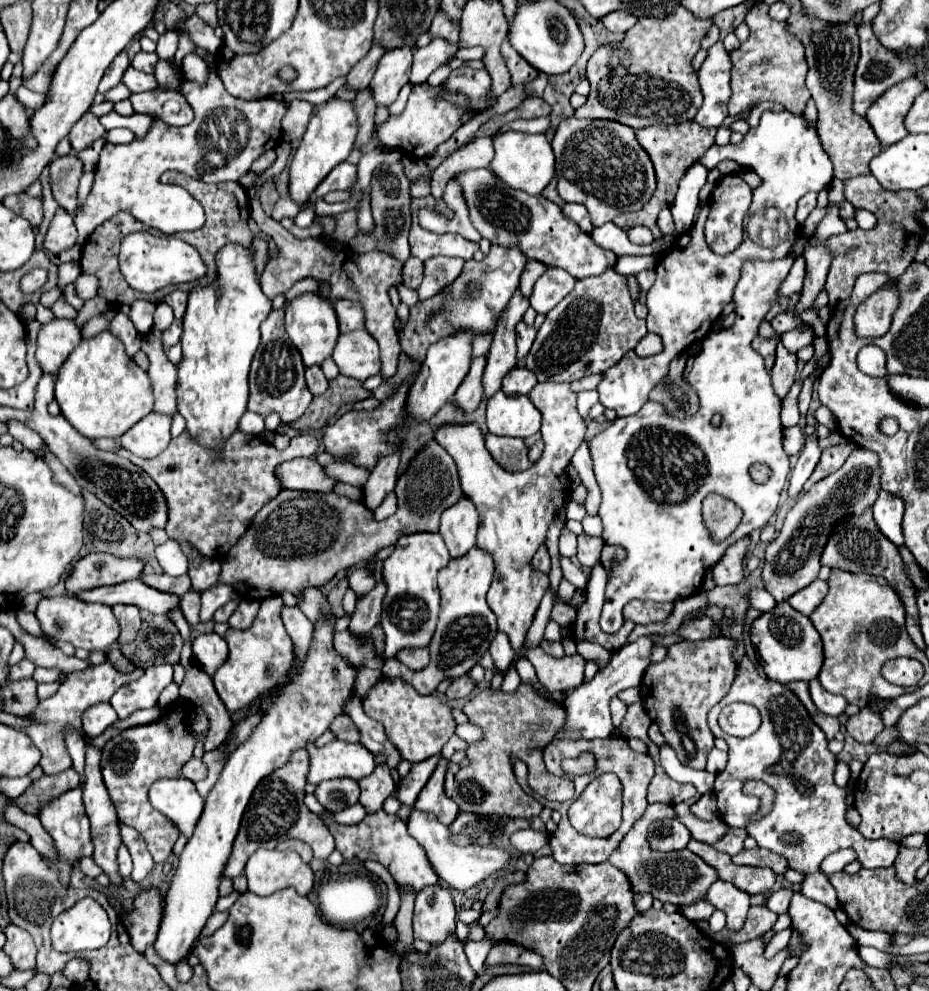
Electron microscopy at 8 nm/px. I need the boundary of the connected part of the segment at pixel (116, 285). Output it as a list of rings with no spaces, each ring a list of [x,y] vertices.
[[[120,211],[114,217],[106,219],[102,225],[96,227],[96,231],[88,237],[84,249],[82,249],[82,259],[80,259],[80,267],[84,275],[94,275],[98,277],[100,285],[98,285],[98,295],[104,297],[106,301],[110,301],[112,305],[132,305],[136,299],[148,299],[148,295],[140,295],[138,291],[132,291],[132,287],[128,287],[128,283],[124,283],[124,277],[120,275],[118,269],[118,249],[120,249],[120,239],[132,231],[147,231],[150,234],[161,236],[161,232],[156,229],[150,229],[148,225],[140,223],[138,219],[134,219],[132,213],[128,211]]]

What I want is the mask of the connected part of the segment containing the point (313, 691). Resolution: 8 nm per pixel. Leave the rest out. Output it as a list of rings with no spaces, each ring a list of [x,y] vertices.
[[[330,613],[326,621],[314,625],[306,659],[300,663],[294,657],[294,673],[284,675],[272,689],[270,697],[262,701],[260,723],[254,727],[252,735],[240,743],[232,755],[228,755],[220,779],[206,797],[204,815],[200,817],[194,835],[188,839],[180,855],[178,871],[166,893],[164,917],[158,939],[154,943],[160,959],[168,961],[170,965],[178,965],[190,955],[206,919],[214,913],[222,869],[230,857],[232,841],[238,833],[242,813],[252,799],[252,791],[260,785],[262,779],[284,767],[294,751],[304,749],[306,743],[314,743],[336,717],[344,715],[344,705],[354,691],[358,667],[336,653],[332,645],[336,633],[334,623],[336,615]]]

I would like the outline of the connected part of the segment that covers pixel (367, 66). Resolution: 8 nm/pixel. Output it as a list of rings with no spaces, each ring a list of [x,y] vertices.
[[[372,45],[370,53],[360,61],[356,63],[356,67],[352,67],[352,71],[348,73],[346,77],[346,87],[348,89],[354,89],[356,93],[364,91],[374,75],[374,69],[376,69],[376,63],[380,61],[380,57],[384,55],[384,49],[380,45]]]

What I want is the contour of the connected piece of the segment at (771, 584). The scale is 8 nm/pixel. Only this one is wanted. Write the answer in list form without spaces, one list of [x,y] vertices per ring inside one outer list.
[[[856,447],[850,453],[850,459],[832,475],[828,475],[826,479],[822,479],[820,483],[816,483],[808,493],[802,493],[798,503],[790,509],[786,523],[782,527],[782,531],[778,533],[778,537],[768,545],[766,549],[766,563],[764,563],[764,571],[762,571],[762,579],[764,579],[764,587],[768,589],[768,593],[774,599],[788,599],[790,595],[794,595],[796,591],[804,589],[806,585],[810,585],[820,571],[820,555],[824,549],[824,543],[832,531],[832,527],[836,525],[838,519],[842,519],[844,515],[852,515],[852,513],[860,513],[864,511],[864,507],[872,507],[872,503],[876,501],[876,495],[880,491],[880,469],[878,469],[878,459],[876,453],[864,447]]]

